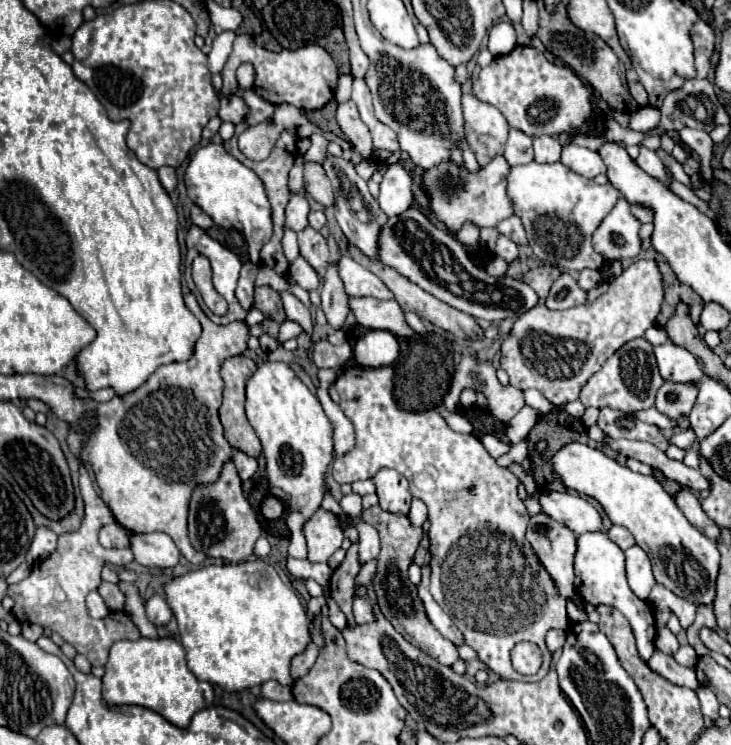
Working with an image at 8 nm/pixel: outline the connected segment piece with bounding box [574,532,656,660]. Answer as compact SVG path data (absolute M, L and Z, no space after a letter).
M588 532L578 536L578 548L574 554L574 586L578 594L584 598L584 602L598 606L598 604L608 604L618 608L626 620L630 622L638 652L644 660L650 660L654 652L654 638L656 638L656 626L654 626L654 610L648 602L636 598L636 594L628 588L626 582L626 570L624 570L624 552L608 538L606 532Z

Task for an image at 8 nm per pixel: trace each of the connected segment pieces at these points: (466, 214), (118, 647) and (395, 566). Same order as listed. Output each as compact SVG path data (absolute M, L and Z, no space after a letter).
M496 156L492 162L488 162L488 166L478 168L478 172L468 172L466 168L460 168L452 160L448 160L440 166L432 166L432 170L424 170L420 188L428 194L432 214L446 224L450 234L458 234L464 222L486 228L496 226L500 220L512 216L512 202L506 194L508 170L510 166L504 156Z
M140 638L136 642L122 640L110 648L106 674L102 678L104 700L110 706L144 706L158 712L170 724L186 728L198 710L204 710L214 700L214 690L208 682L200 682L186 664L184 646L172 638Z
M380 506L366 508L362 512L362 520L370 526L374 526L380 534L380 554L376 558L378 570L372 578L372 588L376 590L378 608L382 614L392 622L392 626L404 636L408 642L424 650L428 656L438 660L444 666L452 666L458 660L458 650L452 642L448 642L430 622L424 612L424 606L416 594L416 586L408 580L408 566L412 562L412 556L422 540L422 528L414 528L408 520L408 516L398 516L382 510Z

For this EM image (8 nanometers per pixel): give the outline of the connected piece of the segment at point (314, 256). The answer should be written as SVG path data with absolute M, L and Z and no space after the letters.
M308 226L302 232L298 232L298 246L300 246L300 256L318 272L318 276L324 276L328 268L326 238L318 230Z

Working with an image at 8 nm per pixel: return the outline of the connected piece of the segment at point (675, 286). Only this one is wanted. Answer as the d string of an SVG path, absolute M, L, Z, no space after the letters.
M662 256L656 258L656 264L658 264L658 270L660 270L660 274L662 274L662 282L664 282L664 302L662 302L660 314L658 314L658 318L656 318L658 326L664 326L664 324L666 324L666 320L674 314L674 308L676 308L678 302L688 304L692 322L698 324L698 318L700 318L700 314L702 314L702 308L704 308L702 298L700 298L690 286L684 286L684 284L678 282L676 274L672 272L672 268L668 266L668 262L666 262Z

